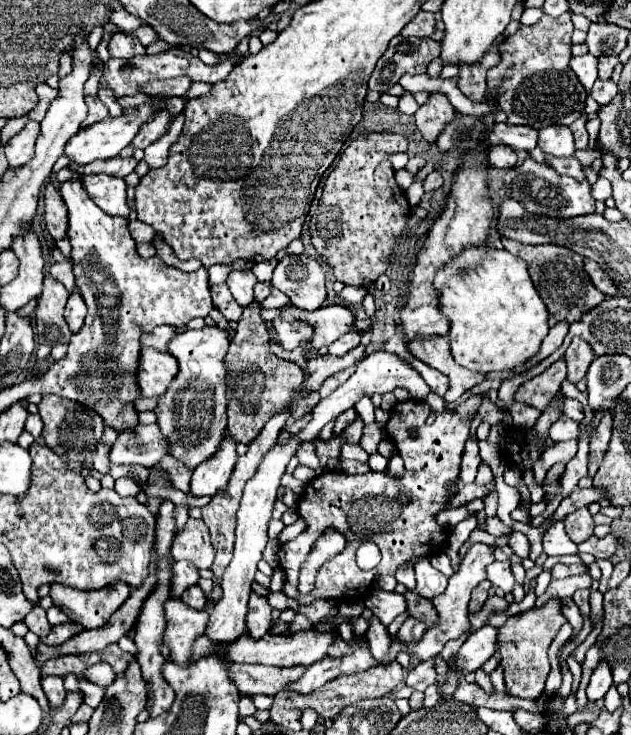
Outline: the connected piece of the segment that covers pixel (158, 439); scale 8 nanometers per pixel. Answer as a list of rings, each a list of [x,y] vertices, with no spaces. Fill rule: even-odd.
[[[137,424],[121,432],[109,450],[111,464],[141,464],[145,468],[155,466],[163,456],[167,456],[165,438],[157,424]]]

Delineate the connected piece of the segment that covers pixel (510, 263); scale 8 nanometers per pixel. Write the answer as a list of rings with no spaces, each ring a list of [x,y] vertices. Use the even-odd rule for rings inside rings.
[[[471,246],[439,268],[433,280],[439,310],[449,320],[451,350],[459,366],[497,372],[531,360],[549,332],[549,312],[529,280],[527,264],[507,250]]]

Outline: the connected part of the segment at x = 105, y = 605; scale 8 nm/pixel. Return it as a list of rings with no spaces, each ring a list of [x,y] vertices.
[[[117,582],[109,588],[101,590],[75,590],[65,584],[51,584],[53,604],[67,612],[69,620],[77,620],[77,624],[85,624],[87,630],[101,628],[107,624],[111,614],[129,598],[129,584]]]

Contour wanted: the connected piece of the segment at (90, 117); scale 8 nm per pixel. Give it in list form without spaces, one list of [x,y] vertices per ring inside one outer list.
[[[87,96],[85,102],[87,102],[87,106],[89,106],[89,114],[87,114],[87,118],[83,120],[83,128],[95,124],[97,120],[103,120],[103,118],[109,114],[107,106],[99,100],[99,96]]]

